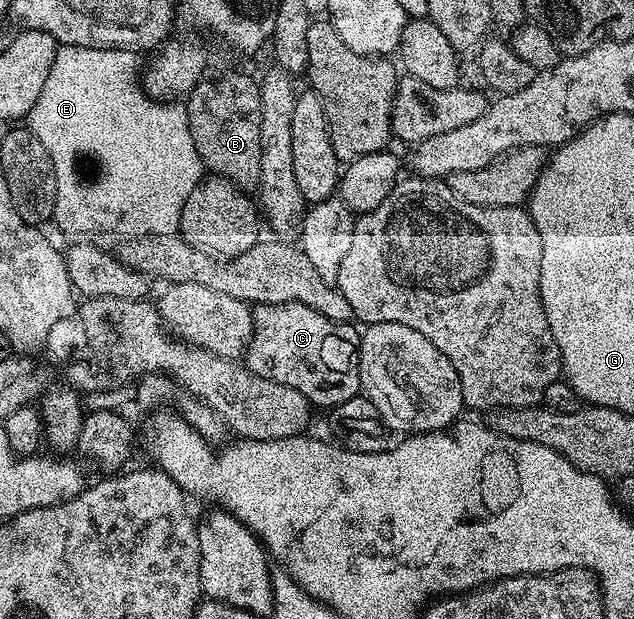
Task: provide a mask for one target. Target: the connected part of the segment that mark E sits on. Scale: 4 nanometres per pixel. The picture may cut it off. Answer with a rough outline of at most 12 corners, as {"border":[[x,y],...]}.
{"border":[[65,47],[29,116],[71,237],[179,230],[205,175],[140,56]]}

